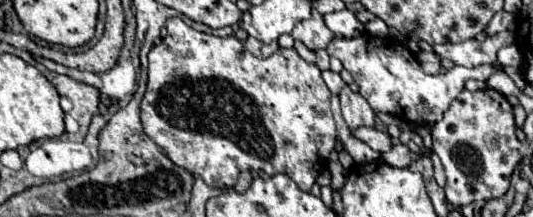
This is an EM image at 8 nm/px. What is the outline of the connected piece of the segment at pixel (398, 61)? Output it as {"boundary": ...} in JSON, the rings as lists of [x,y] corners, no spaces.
{"boundary":[[[362,34],[358,38],[334,38],[326,52],[336,56],[354,76],[354,80],[360,84],[360,94],[368,100],[374,112],[388,112],[412,124],[438,122],[438,118],[442,118],[442,114],[448,110],[450,102],[464,90],[464,82],[468,78],[486,82],[490,74],[494,74],[492,66],[454,66],[446,74],[432,76],[422,70],[408,44],[392,38],[376,38],[370,34]]]}

